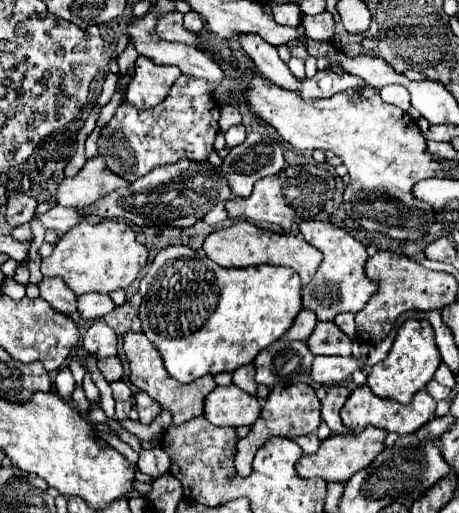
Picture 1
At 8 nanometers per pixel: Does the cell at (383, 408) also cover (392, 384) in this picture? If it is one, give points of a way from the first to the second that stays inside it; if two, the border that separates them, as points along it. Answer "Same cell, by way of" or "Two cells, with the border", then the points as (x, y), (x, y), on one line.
Two cells, with the border (366, 385), (370, 387), (370, 390), (376, 396), (396, 400), (396, 402), (401, 402), (405, 405), (409, 404), (421, 389), (425, 389)

